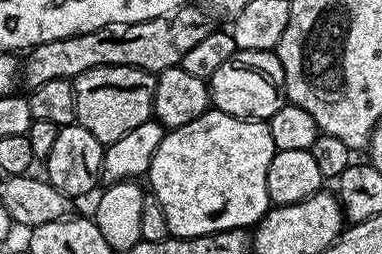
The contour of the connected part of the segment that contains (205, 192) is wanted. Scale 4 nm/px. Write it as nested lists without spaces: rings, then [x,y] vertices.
[[[213,108],[188,124],[167,129],[160,140],[160,148],[156,148],[156,156],[152,156],[148,181],[152,197],[160,200],[160,208],[164,208],[164,216],[168,216],[171,235],[191,238],[257,224],[272,206],[266,181],[274,152],[270,127],[265,121],[237,118]]]

